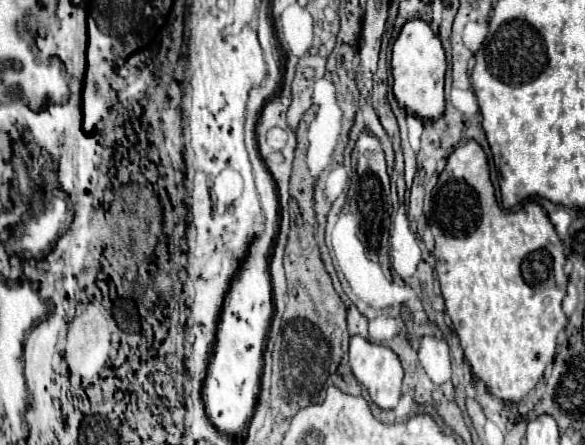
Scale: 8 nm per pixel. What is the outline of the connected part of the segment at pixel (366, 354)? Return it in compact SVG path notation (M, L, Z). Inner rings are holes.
M352 336L350 338L350 366L358 382L368 390L370 398L380 406L380 408L396 408L400 394L402 394L402 378L404 370L400 364L400 358L396 356L394 350L368 342L362 336Z

